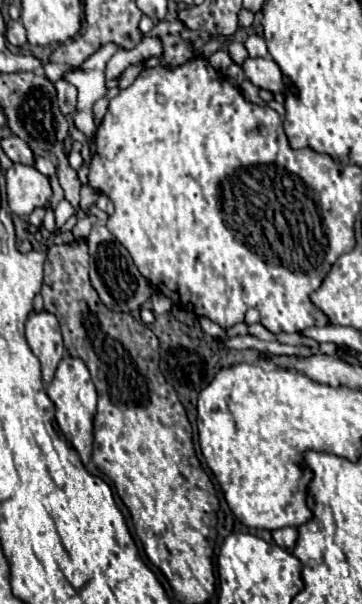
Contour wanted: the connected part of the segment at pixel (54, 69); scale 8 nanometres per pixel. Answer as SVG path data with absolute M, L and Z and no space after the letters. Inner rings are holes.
M46 63L44 65L44 75L50 79L50 81L56 81L56 79L62 79L64 73L72 71L76 67L70 67L70 65L60 65L60 63Z

